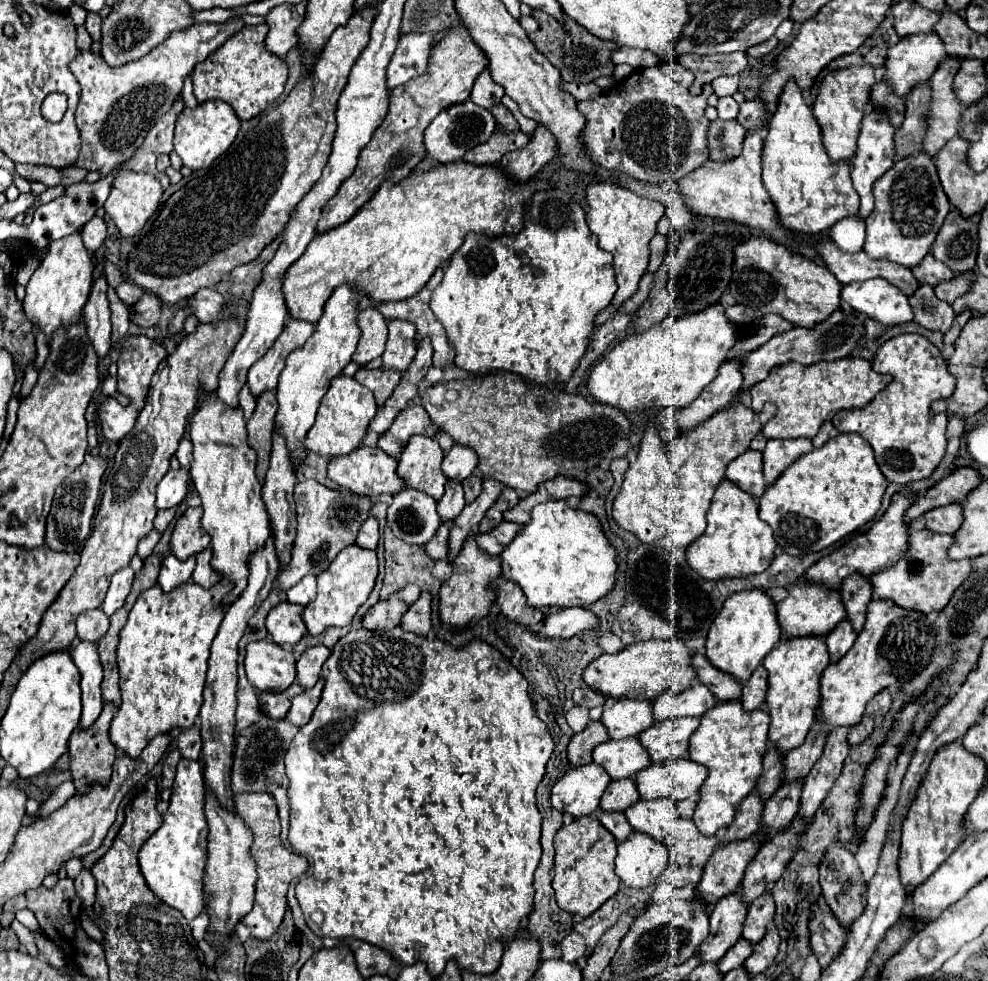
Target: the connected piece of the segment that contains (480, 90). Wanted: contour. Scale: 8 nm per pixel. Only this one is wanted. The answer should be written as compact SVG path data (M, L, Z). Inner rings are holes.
M484 69L484 71L478 75L478 79L476 79L476 85L474 85L474 89L472 89L470 99L472 99L476 105L482 105L482 107L490 109L490 107L494 107L494 105L500 105L502 97L504 97L504 89L502 89L498 83L494 83L492 77L490 77L490 71Z

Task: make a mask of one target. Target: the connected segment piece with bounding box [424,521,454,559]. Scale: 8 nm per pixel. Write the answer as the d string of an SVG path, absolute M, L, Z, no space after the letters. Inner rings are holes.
M454 521L442 523L442 527L438 529L438 533L432 537L432 541L428 541L428 547L424 545L426 553L432 559L448 559L448 537L450 537L450 529L452 529Z

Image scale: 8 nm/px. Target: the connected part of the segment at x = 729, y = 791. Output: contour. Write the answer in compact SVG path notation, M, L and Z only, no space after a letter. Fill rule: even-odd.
M740 701L718 703L714 709L704 713L704 717L700 719L700 727L690 737L690 759L708 767L708 777L704 785L700 787L700 801L694 811L694 823L700 829L700 833L716 835L720 829L726 829L734 821L740 801L756 787L758 777L762 773L764 749L768 747L768 727L770 727L770 715L764 709L756 709L748 713L740 705Z

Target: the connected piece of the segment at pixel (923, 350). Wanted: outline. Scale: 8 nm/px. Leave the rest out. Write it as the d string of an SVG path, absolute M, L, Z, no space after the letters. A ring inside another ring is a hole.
M904 333L904 335L892 337L890 341L886 341L876 351L872 365L874 365L874 371L888 373L894 377L894 381L888 387L884 387L868 405L854 409L854 411L836 413L832 423L842 433L860 433L872 445L876 463L890 483L908 485L910 481L926 479L932 475L932 471L938 467L938 463L942 461L942 457L946 453L946 423L948 423L948 415L946 413L932 413L930 405L934 399L950 397L950 393L954 393L956 379L952 377L952 373L948 373L948 367L946 367L948 363L940 355L940 349L918 333Z

